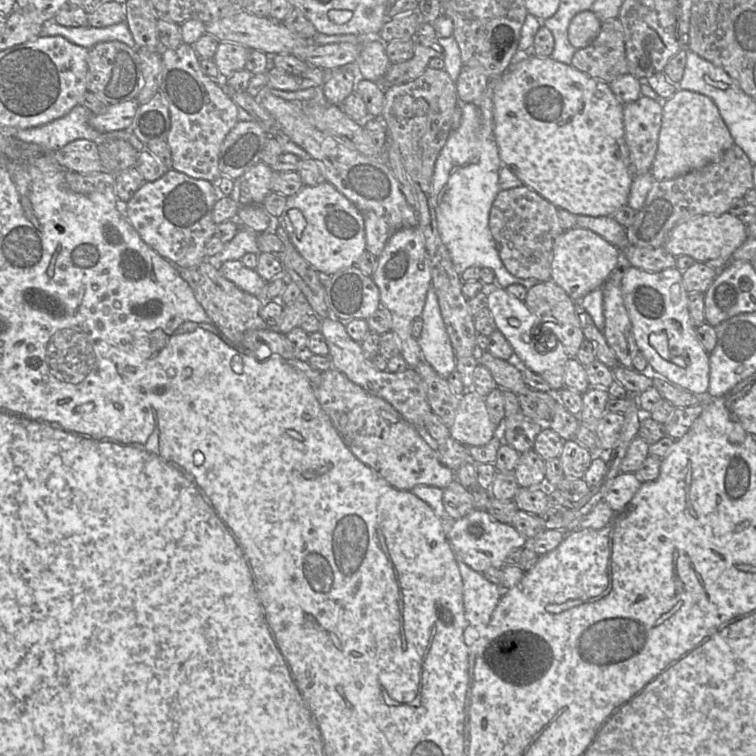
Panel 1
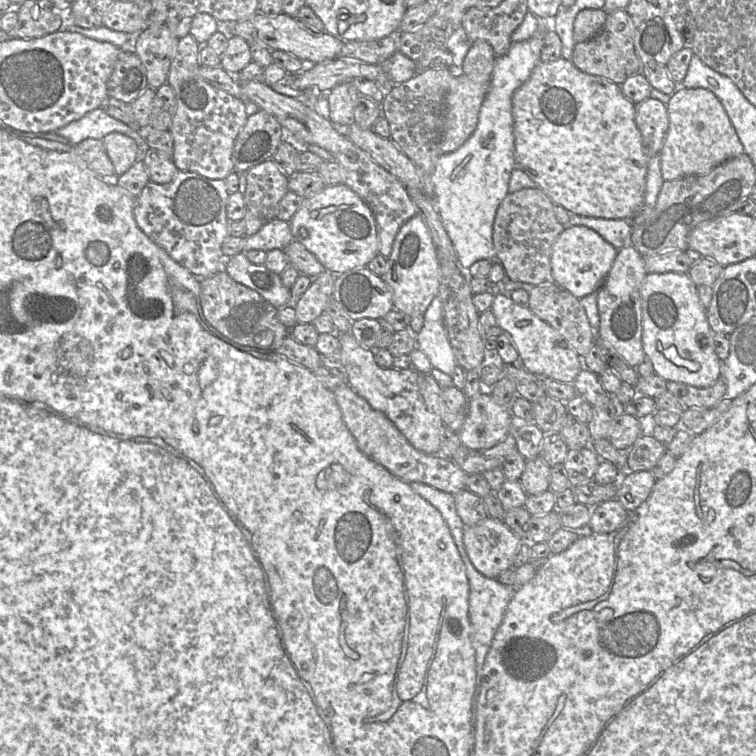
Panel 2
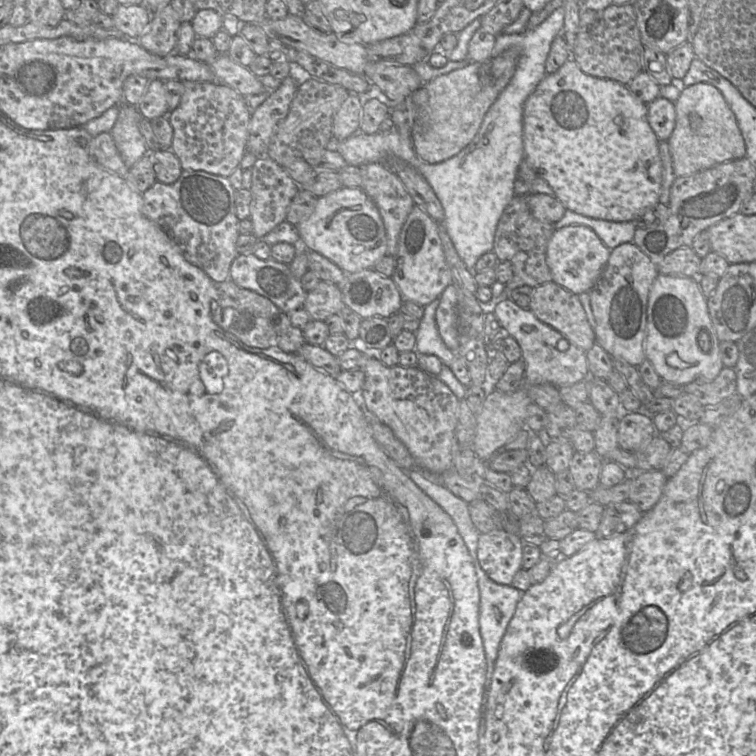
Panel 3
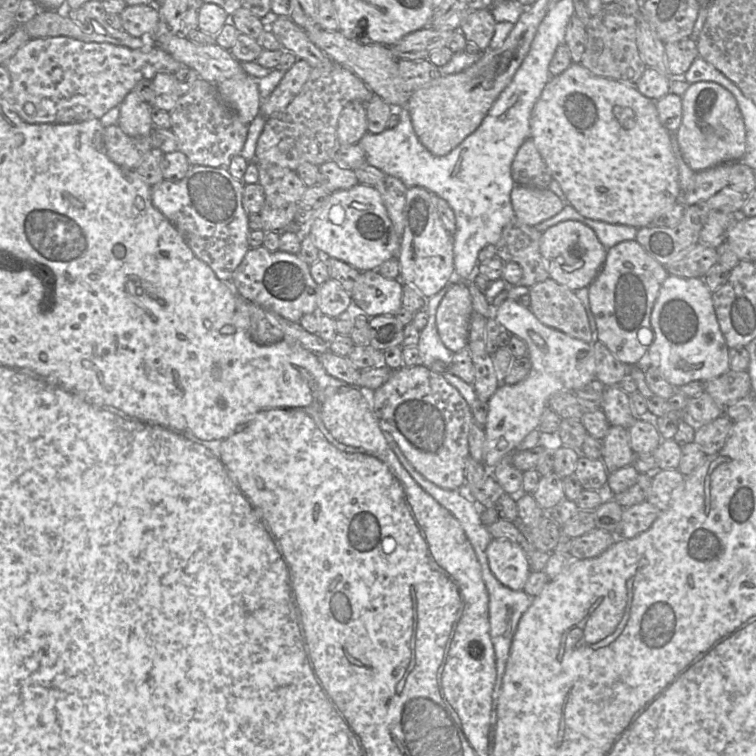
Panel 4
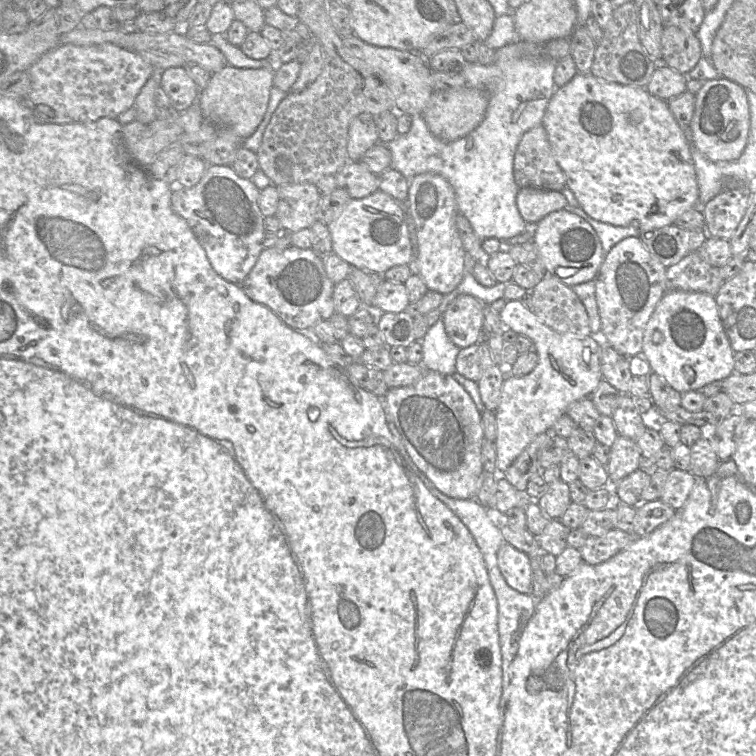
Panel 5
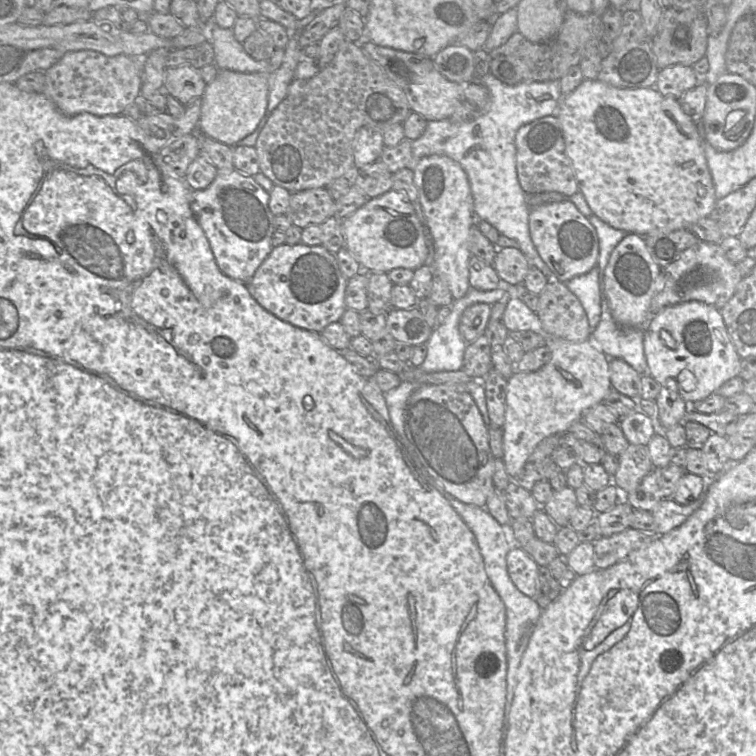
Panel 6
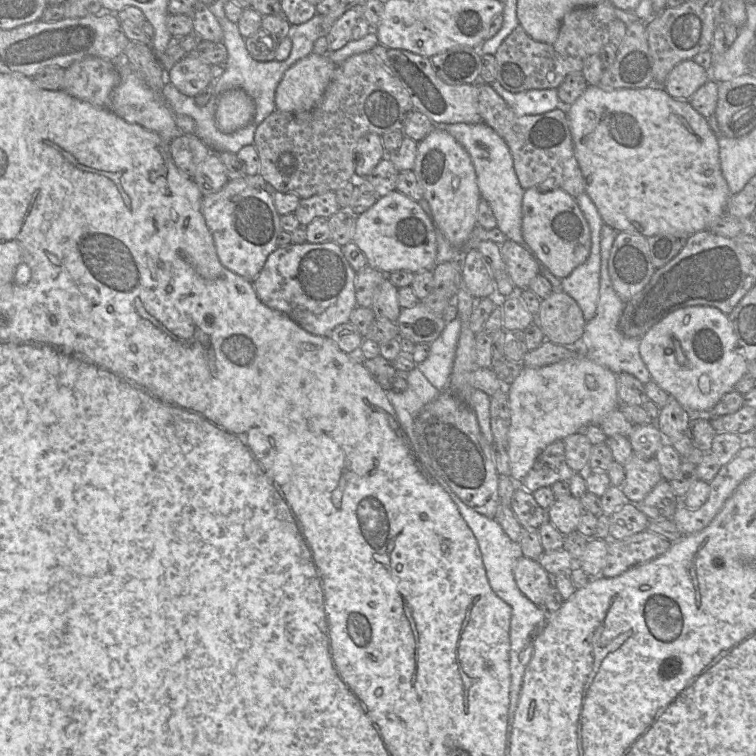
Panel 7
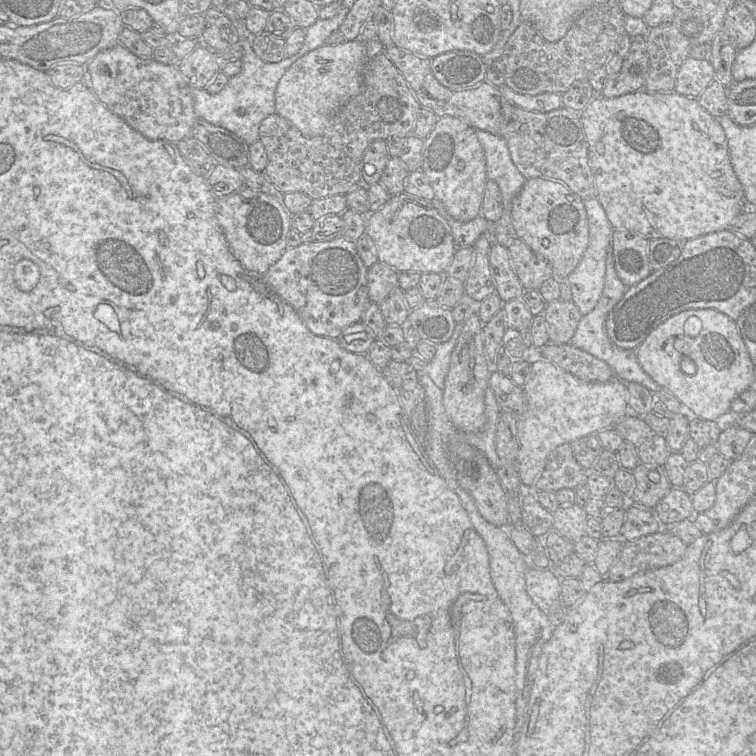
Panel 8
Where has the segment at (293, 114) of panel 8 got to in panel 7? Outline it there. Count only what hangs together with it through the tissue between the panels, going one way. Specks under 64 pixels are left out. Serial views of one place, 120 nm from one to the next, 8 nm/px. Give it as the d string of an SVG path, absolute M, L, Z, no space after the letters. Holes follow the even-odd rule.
M315 53L295 62L277 86L276 109L290 113L312 110L322 99L336 68L328 55Z

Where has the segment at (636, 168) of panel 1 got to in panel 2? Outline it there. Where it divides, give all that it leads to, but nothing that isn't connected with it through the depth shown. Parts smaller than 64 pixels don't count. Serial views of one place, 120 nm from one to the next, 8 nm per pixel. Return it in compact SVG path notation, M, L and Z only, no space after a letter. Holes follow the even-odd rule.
M654 98L636 104L635 122L647 155L660 154L669 127L666 104Z

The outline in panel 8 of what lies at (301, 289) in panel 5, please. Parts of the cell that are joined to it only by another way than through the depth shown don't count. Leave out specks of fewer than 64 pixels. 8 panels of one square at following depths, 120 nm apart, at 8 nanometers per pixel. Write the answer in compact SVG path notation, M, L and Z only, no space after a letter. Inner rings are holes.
M337 237L331 241L301 243L297 247L287 248L262 276L267 286L286 301L316 335L337 339L346 327L361 321L362 315L372 303L367 284L368 268L358 255L355 242Z

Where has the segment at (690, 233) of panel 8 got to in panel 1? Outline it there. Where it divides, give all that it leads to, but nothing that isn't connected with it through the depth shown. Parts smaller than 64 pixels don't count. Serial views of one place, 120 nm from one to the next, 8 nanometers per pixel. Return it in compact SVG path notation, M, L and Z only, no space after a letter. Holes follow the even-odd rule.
M520 53L520 55L502 76L498 79L491 79L494 80L494 136L502 165L509 167L523 185L537 192L557 208L562 208L575 215L592 217L613 215L621 207L627 205L630 187L634 179L634 175L630 171L629 151L625 142L623 122L625 104L614 95L608 83L600 78L588 76L571 64L558 62L551 57L538 57L532 53Z

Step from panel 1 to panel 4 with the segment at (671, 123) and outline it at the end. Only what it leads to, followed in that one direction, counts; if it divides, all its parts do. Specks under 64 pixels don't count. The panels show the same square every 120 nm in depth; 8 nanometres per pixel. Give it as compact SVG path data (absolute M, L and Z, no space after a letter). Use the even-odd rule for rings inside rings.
M712 81L690 84L682 96L682 110L682 123L676 137L684 161L694 172L701 172L722 163L742 161L746 153L746 129L737 101L729 90Z

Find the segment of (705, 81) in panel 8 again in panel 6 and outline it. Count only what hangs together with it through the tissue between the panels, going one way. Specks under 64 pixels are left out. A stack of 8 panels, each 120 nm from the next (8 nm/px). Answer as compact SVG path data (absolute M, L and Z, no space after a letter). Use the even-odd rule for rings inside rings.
M675 64L659 71L654 87L666 97L679 99L693 89L699 79L692 66Z

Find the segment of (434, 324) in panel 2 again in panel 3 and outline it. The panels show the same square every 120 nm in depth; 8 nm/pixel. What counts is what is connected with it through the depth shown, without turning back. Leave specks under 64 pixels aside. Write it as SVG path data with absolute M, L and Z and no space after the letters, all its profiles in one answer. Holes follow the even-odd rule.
M440 297L424 307L424 315L420 320L420 325L417 331L415 332L415 351L418 354L435 355L445 366L450 367L456 354L445 345L439 335L435 320L435 312L439 303Z

